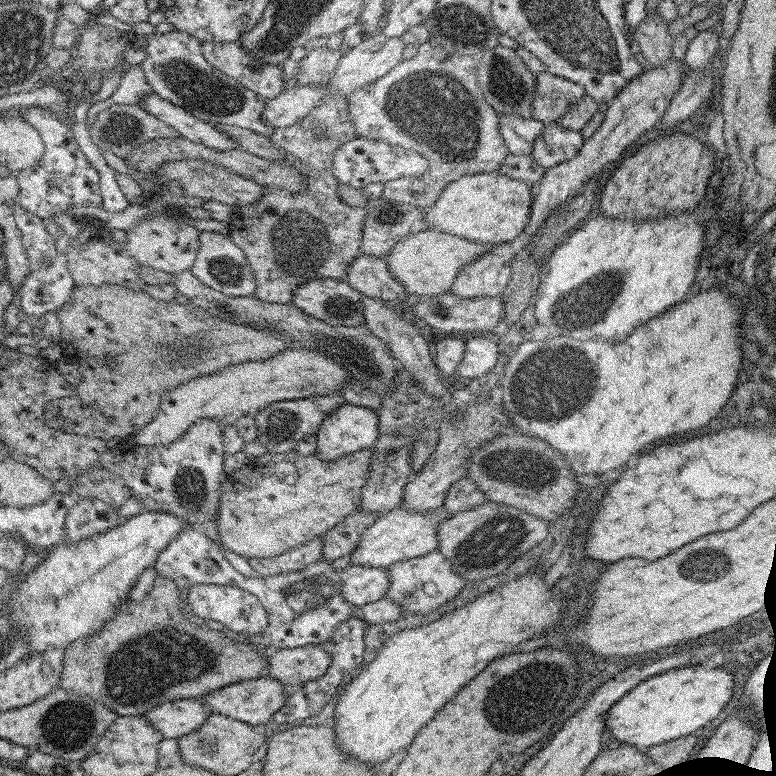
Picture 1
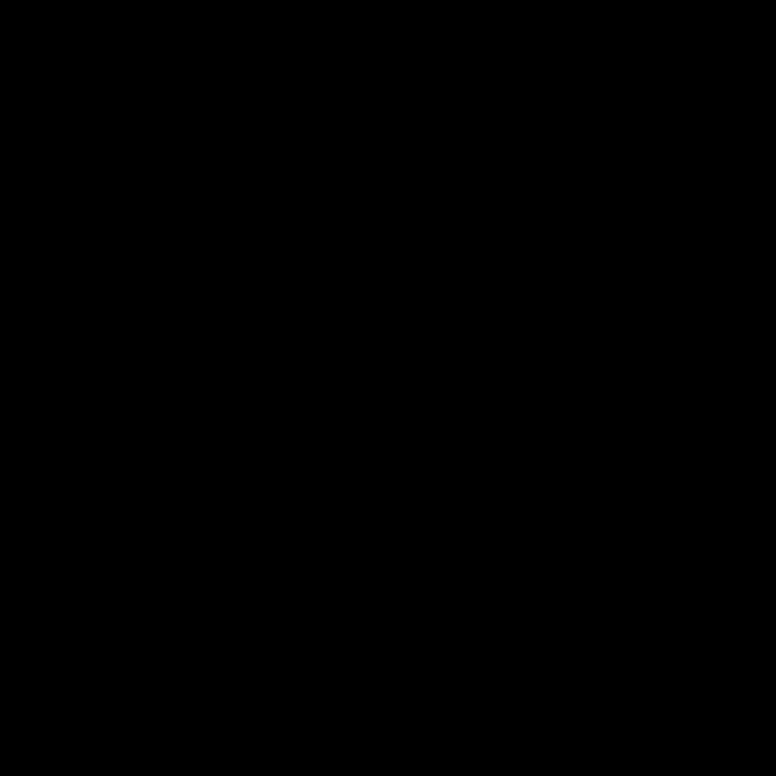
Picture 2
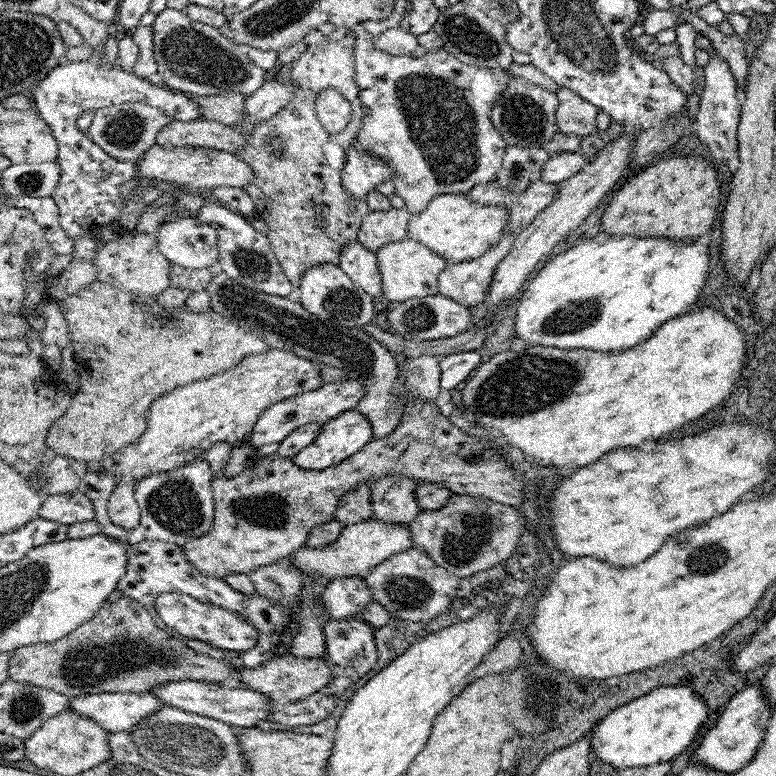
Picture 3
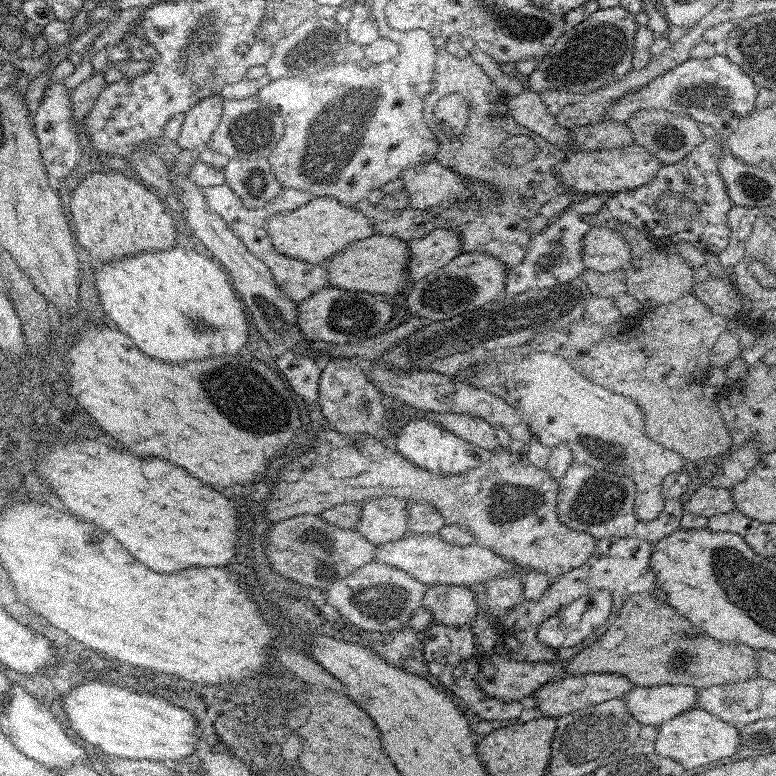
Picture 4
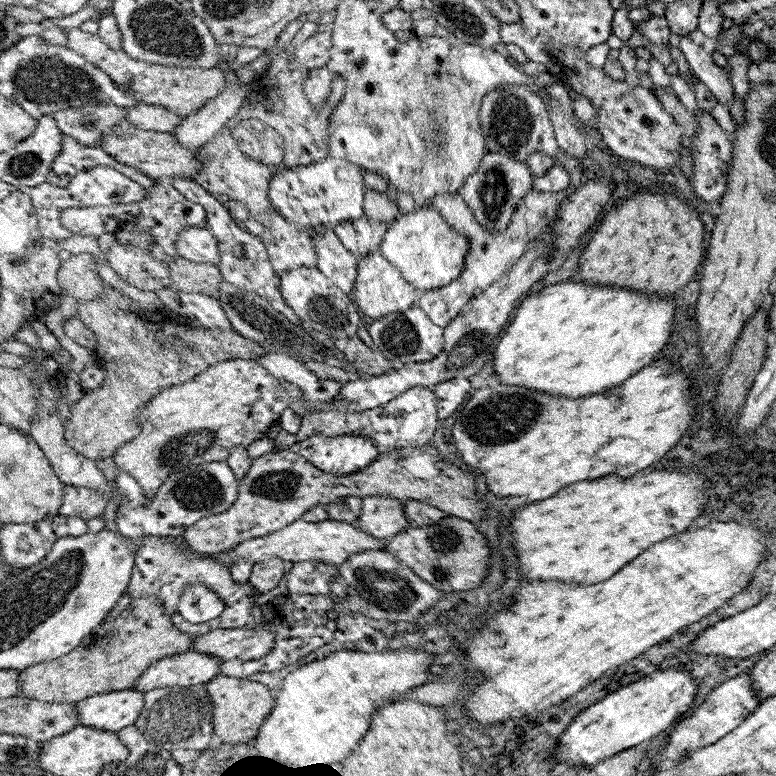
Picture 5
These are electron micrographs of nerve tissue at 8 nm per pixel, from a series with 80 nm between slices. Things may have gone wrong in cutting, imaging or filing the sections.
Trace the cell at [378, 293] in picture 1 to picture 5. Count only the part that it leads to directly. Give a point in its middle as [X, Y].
[334, 261]

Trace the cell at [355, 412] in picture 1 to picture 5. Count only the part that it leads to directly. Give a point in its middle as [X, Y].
[338, 455]

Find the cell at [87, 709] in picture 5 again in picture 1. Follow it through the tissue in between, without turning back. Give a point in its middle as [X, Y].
[173, 719]

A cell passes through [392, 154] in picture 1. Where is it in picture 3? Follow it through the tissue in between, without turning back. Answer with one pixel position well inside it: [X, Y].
[363, 172]

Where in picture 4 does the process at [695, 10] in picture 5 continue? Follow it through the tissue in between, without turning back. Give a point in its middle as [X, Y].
[65, 3]

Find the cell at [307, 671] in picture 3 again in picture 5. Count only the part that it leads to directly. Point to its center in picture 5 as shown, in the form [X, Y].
[250, 643]

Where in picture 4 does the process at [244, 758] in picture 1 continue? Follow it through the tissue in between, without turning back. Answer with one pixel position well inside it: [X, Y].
[586, 739]

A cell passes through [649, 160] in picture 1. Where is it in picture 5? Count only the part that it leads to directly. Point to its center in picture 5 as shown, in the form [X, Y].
[653, 242]

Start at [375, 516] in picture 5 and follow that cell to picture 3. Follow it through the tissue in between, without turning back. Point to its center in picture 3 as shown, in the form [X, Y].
[394, 496]

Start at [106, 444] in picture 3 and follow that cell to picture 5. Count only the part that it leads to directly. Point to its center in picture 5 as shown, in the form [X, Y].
[140, 355]

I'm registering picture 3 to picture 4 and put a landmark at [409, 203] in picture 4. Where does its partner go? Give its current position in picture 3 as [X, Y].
[373, 206]

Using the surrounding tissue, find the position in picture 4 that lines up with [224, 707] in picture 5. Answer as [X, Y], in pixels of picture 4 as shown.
[542, 746]

